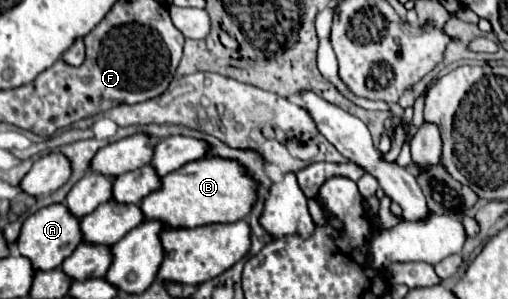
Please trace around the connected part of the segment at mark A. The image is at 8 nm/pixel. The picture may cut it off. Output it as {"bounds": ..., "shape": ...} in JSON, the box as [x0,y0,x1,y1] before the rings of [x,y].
{"bounds":[16,205,82,271],"shape":[[[48,205],[34,215],[30,215],[20,231],[20,237],[16,241],[18,253],[26,259],[30,259],[32,267],[36,271],[50,271],[62,265],[62,261],[82,243],[82,233],[80,233],[80,219],[72,217],[64,205]]]}

